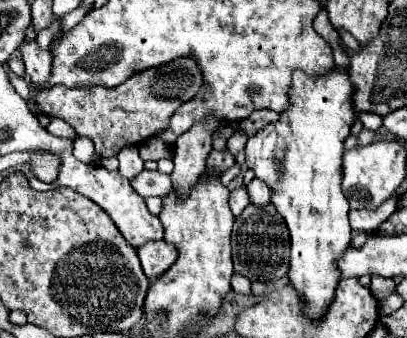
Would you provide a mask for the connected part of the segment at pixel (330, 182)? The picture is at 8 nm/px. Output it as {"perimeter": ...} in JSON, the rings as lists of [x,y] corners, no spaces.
{"perimeter":[[[334,66],[324,74],[306,74],[302,68],[292,72],[292,84],[288,90],[288,108],[280,112],[280,118],[266,128],[258,130],[246,142],[246,166],[254,170],[256,178],[264,180],[266,186],[272,190],[270,204],[276,206],[278,214],[284,218],[290,230],[292,254],[290,254],[290,284],[300,290],[304,298],[304,312],[308,318],[318,320],[322,318],[324,310],[332,304],[334,290],[340,282],[336,258],[344,254],[350,244],[350,224],[348,224],[348,200],[342,194],[342,154],[344,142],[350,136],[350,128],[356,122],[356,110],[352,104],[354,84],[350,82],[348,68]]]}

